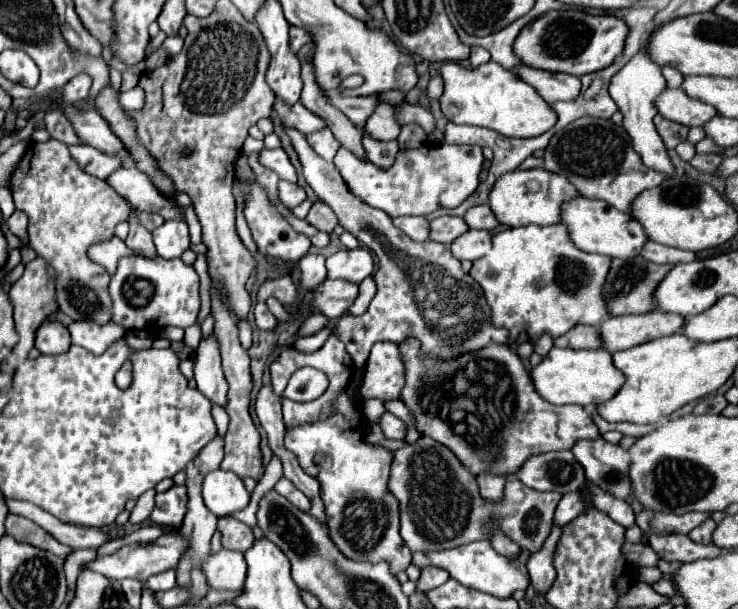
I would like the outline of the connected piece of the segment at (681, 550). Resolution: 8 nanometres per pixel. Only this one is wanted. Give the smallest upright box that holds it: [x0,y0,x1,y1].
[650,533,722,563]

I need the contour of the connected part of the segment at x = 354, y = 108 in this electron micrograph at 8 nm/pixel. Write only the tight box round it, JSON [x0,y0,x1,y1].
[326,91,378,127]

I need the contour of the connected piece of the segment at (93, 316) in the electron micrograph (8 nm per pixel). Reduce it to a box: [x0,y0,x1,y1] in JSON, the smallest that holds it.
[10,139,130,325]

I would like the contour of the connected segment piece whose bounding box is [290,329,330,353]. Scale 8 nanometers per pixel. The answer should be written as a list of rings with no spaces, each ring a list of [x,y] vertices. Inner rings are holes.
[[[320,329],[318,333],[314,333],[310,337],[296,339],[290,347],[296,349],[296,351],[302,351],[302,353],[314,353],[328,341],[328,337],[330,337],[330,329]]]

